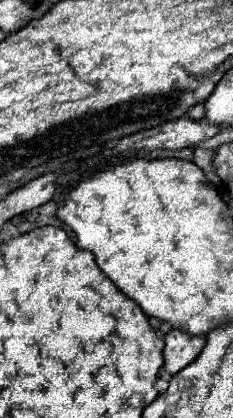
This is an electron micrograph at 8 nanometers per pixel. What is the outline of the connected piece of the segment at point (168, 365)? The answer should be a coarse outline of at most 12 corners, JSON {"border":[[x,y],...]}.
{"border":[[172,328],[164,334],[164,370],[180,372],[206,340]]}

